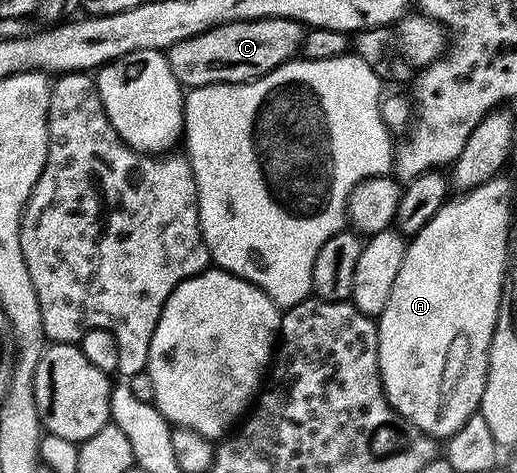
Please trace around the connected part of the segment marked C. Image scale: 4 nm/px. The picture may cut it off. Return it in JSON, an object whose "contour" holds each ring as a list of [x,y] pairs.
{"contour":[[[259,18],[210,28],[190,40],[178,40],[168,54],[170,72],[185,87],[222,82],[252,82],[301,53],[306,30],[292,18]]]}

